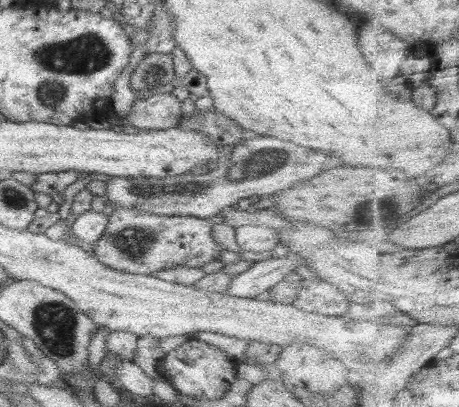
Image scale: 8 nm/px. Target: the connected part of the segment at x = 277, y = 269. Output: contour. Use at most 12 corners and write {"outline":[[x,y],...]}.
{"outline":[[303,254],[253,262],[223,293],[262,297],[297,267]]}

